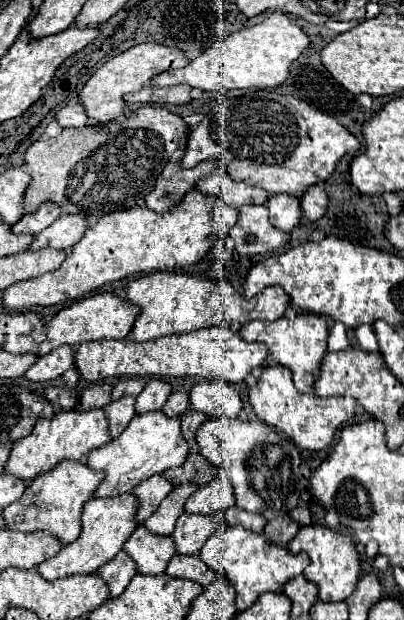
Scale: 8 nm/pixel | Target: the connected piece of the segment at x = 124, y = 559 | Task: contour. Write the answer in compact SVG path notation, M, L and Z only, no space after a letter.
M120 552L114 560L98 568L96 574L104 578L104 582L110 586L112 596L120 596L126 590L126 586L130 584L130 580L138 574L138 570L134 566L134 560L126 552Z

